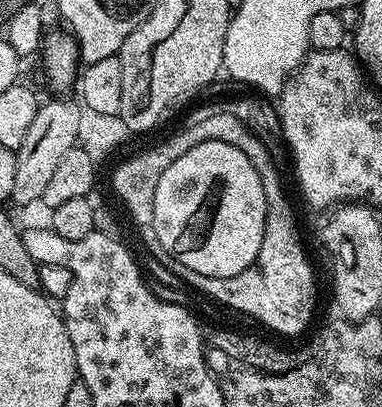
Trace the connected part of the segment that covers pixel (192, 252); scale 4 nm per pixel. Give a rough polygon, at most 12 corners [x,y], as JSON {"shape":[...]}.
{"shape":[[202,140],[156,186],[152,231],[209,278],[252,266],[266,195],[248,154]]}

